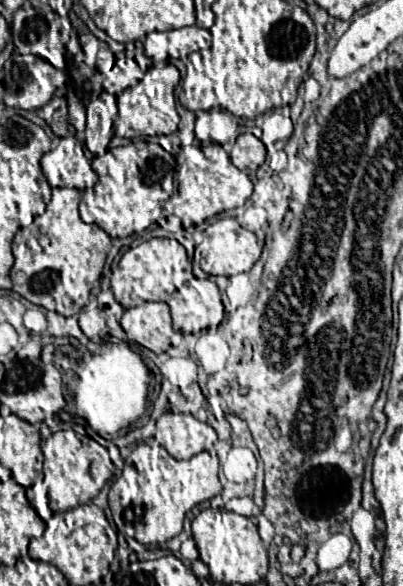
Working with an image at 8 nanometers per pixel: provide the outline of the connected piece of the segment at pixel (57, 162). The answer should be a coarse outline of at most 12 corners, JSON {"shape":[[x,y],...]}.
{"shape":[[75,136],[41,158],[51,188],[85,190],[98,175]]}

